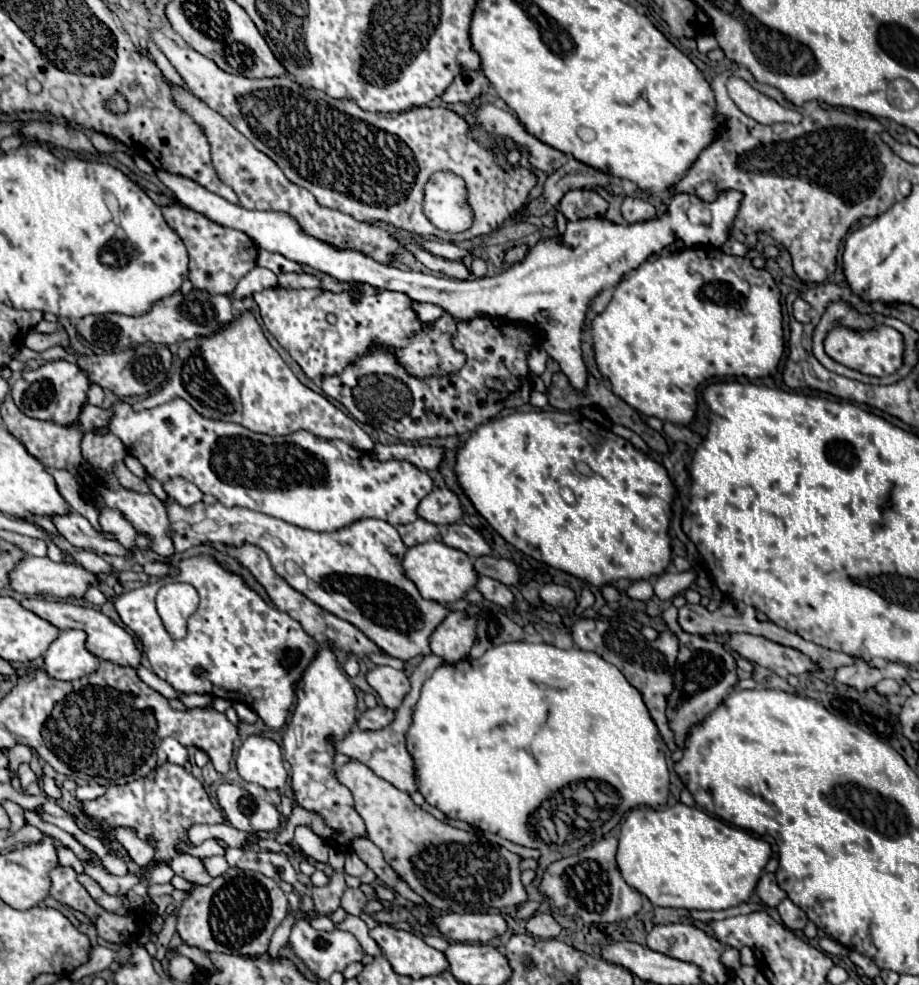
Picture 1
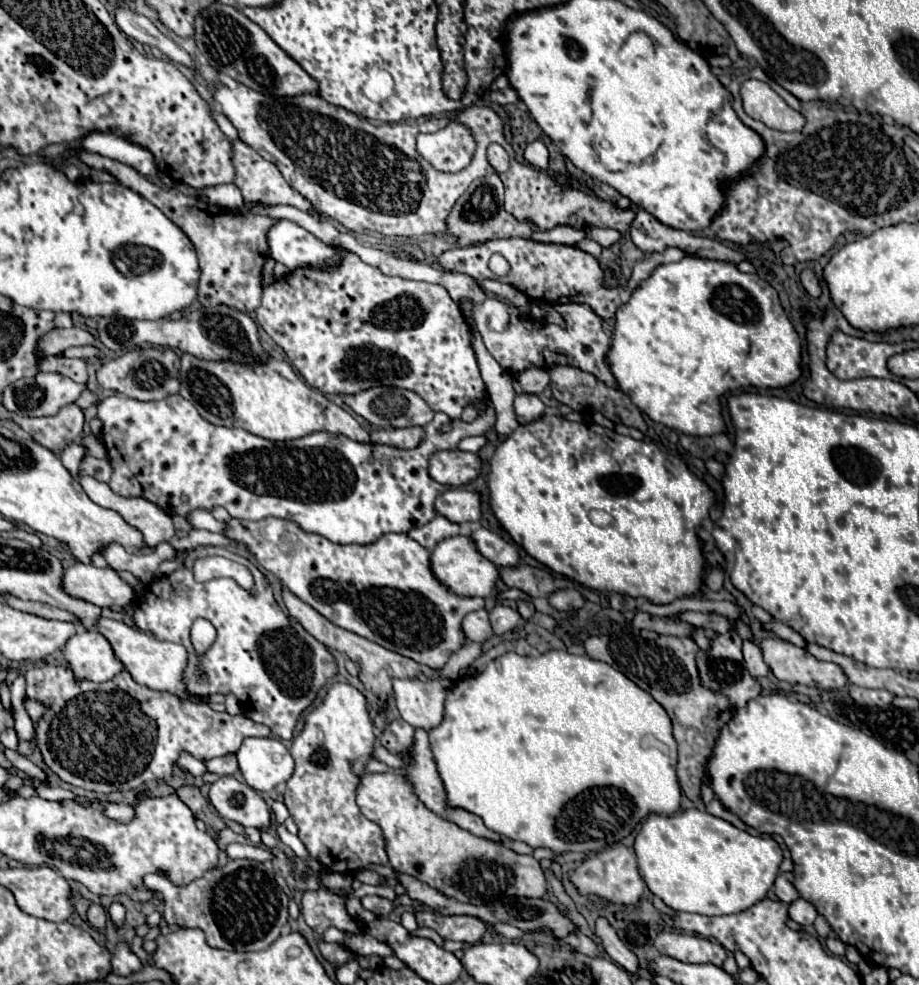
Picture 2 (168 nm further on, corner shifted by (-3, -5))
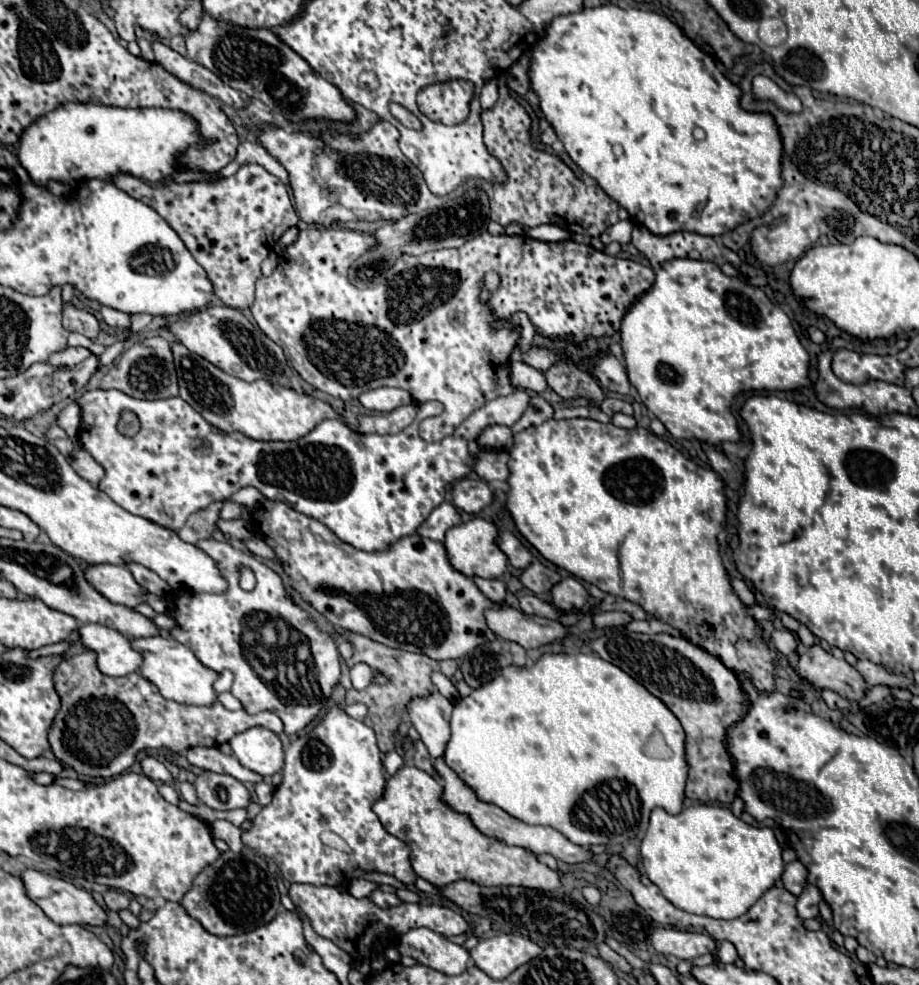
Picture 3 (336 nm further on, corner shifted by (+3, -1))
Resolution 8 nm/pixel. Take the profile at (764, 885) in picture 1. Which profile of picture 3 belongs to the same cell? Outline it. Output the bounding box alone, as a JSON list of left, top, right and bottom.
[781,861,807,895]

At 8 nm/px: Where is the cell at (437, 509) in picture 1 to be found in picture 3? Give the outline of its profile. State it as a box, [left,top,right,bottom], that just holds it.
[451,479,495,513]

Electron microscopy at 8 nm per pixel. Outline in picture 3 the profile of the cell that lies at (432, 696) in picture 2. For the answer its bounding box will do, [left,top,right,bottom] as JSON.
[409,691,451,759]

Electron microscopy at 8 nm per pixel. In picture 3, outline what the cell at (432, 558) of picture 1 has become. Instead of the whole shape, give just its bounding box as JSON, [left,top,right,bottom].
[445,519,507,579]

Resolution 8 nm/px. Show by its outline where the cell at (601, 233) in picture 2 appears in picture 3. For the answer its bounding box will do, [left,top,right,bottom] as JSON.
[601,221,633,245]

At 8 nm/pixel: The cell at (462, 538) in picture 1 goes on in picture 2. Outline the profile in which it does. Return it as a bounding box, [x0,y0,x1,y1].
[469,529,519,567]

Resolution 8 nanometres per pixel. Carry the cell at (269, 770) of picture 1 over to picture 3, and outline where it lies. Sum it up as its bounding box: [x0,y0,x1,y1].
[229,727,283,777]

